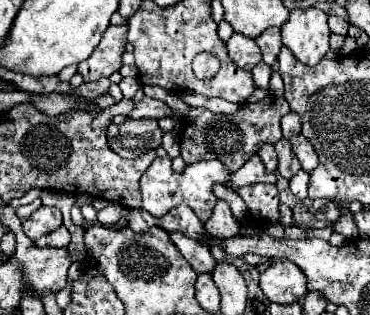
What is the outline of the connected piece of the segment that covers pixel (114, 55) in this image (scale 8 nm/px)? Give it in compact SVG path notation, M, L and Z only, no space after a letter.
M127 23L119 27L111 25L105 31L97 49L83 63L79 63L77 71L83 75L87 83L97 81L101 77L109 77L123 65L121 55L125 53L125 43L127 43Z

